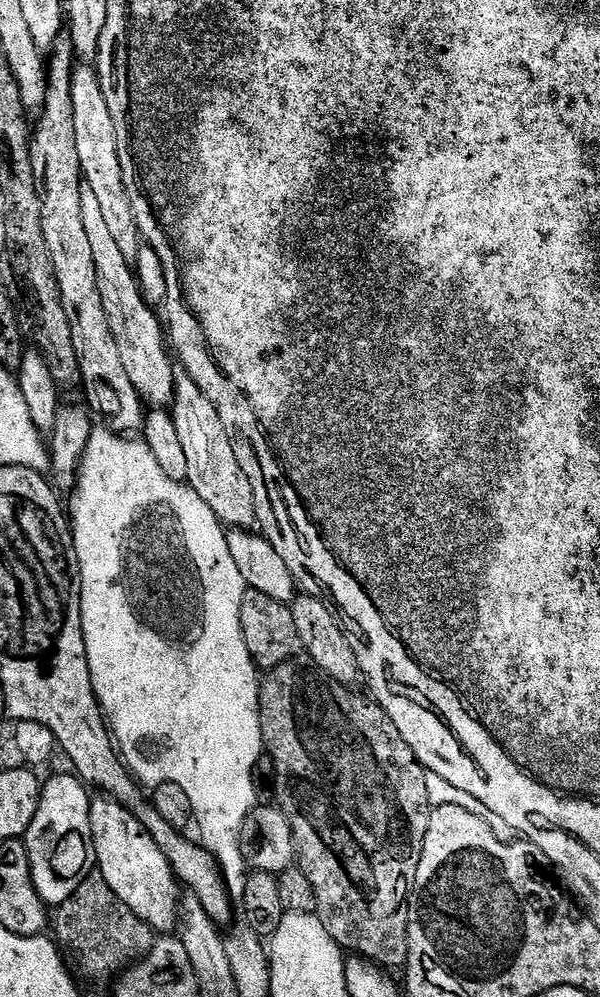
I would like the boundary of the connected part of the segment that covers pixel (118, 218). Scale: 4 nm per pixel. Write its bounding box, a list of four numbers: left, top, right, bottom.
[72,62,142,262]

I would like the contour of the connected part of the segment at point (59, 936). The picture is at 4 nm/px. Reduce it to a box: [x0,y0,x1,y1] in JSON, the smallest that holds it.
[54,874,158,980]

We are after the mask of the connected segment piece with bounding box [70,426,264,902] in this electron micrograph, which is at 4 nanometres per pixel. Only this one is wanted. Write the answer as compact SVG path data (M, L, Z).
M103 426L93 431L86 446L84 457L80 460L80 471L76 474L76 487L71 490L70 498L72 541L80 567L82 630L92 685L100 700L100 707L104 710L108 727L129 771L143 787L153 788L170 781L182 787L189 795L193 821L201 834L198 836L199 841L220 866L229 896L238 902L245 893L248 876L245 856L240 852L241 828L258 802L253 770L260 756L263 757L264 739L260 718L260 672L241 632L242 598L246 585L230 554L225 525L221 524L214 510L210 510L210 506L206 506L206 502L202 502L202 498L198 498L198 494L187 483L166 478L166 473L158 467L158 461L154 454L150 454L143 439L109 432Z

